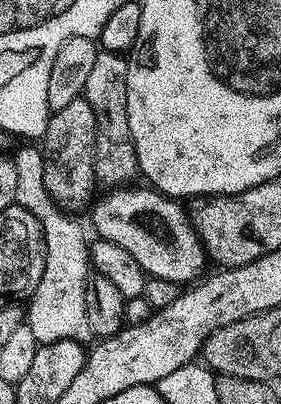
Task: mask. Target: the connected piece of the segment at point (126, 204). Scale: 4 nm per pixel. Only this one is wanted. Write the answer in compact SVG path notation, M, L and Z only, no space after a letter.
M114 187L110 193L110 197L106 197L103 201L95 200L94 205L94 229L98 232L97 236L104 241L116 243L116 247L124 247L124 251L128 251L128 255L132 255L132 259L136 259L136 263L140 263L140 267L150 277L159 277L160 279L168 279L179 283L194 283L203 276L202 268L208 262L208 252L206 246L203 245L201 238L198 237L198 231L194 226L191 214L181 209L179 202L173 197L166 197L159 193L153 187L145 187L146 189L126 189L130 187Z

